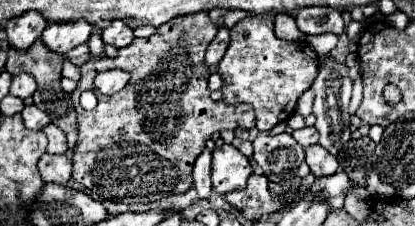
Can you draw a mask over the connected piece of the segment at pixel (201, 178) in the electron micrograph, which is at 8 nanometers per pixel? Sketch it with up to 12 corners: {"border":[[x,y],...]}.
{"border":[[210,150],[194,162],[194,188],[206,200],[212,192]]}

